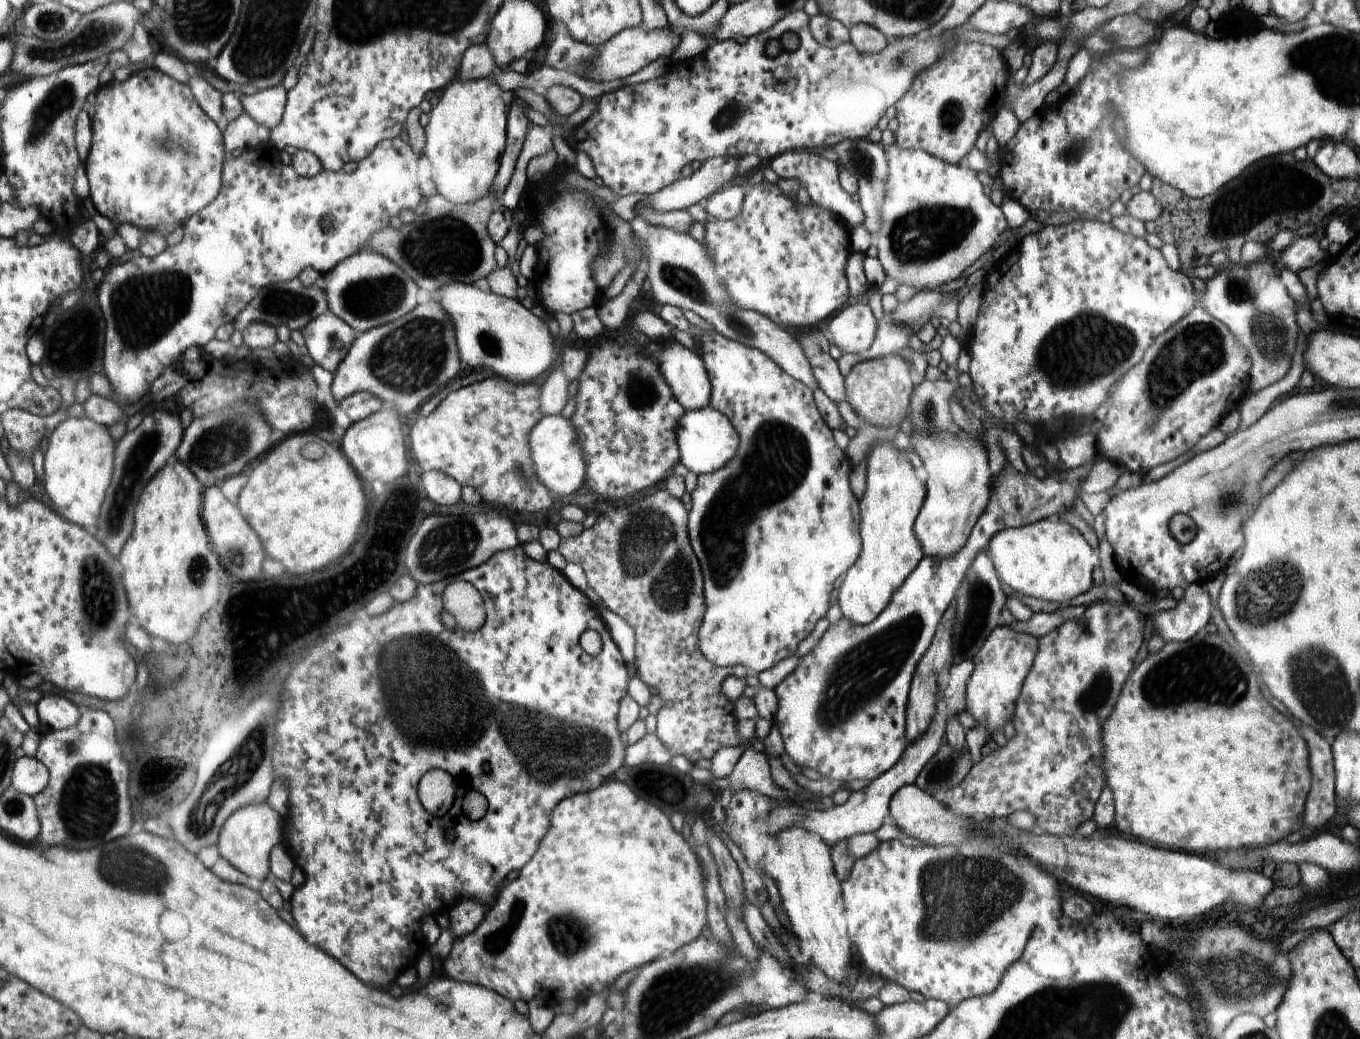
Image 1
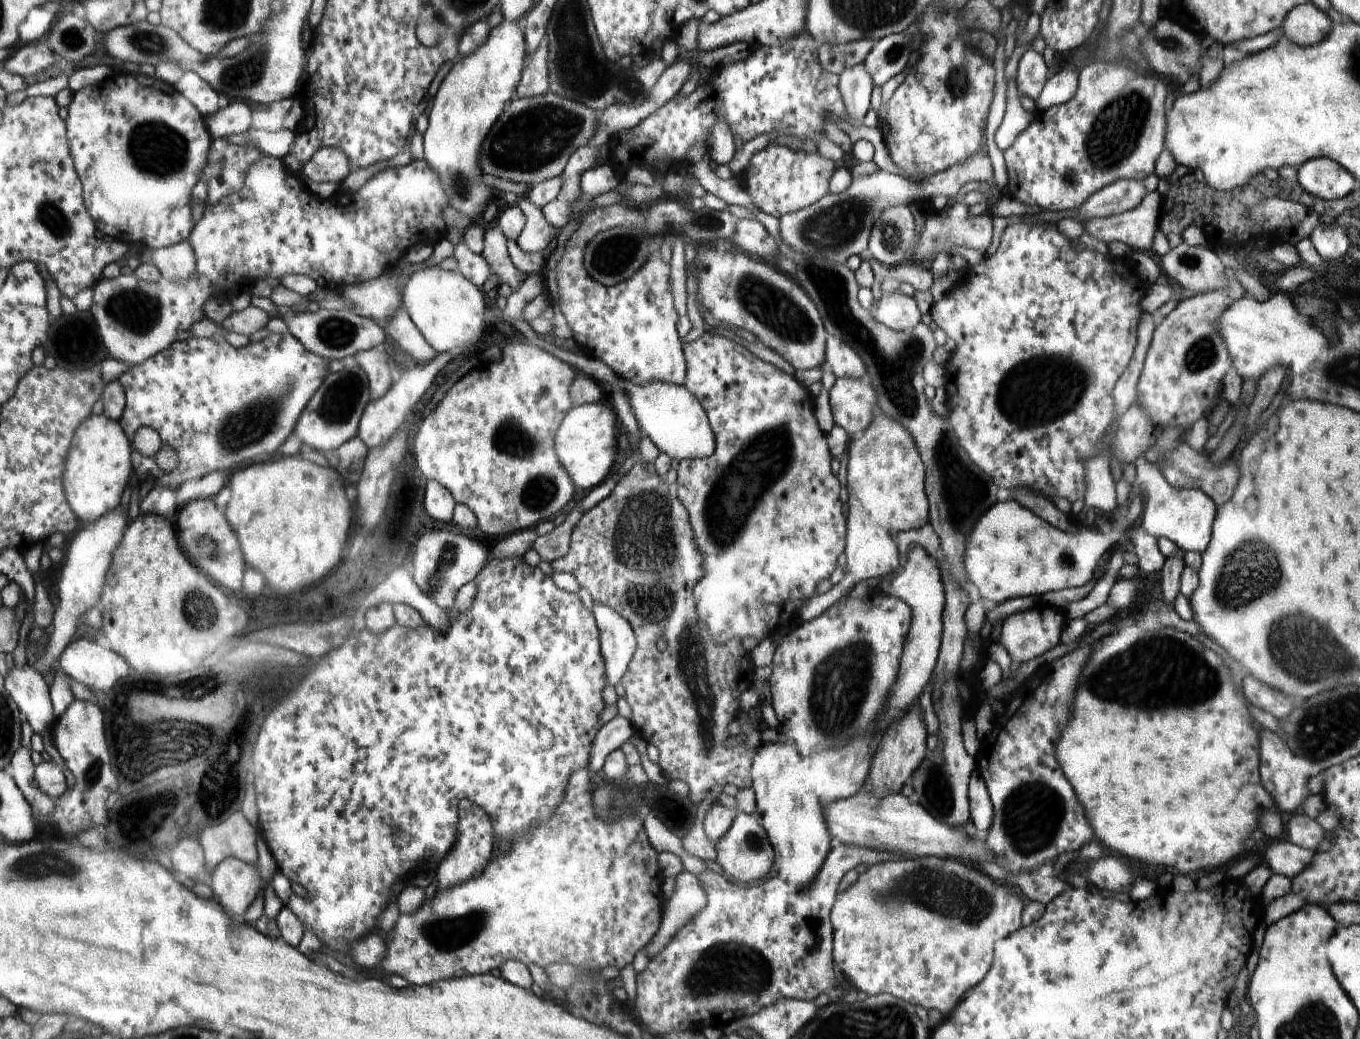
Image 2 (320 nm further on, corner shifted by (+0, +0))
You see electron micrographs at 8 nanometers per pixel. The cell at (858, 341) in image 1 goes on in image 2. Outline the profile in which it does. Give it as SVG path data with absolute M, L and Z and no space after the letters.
M830 334L827 341L828 367L832 369L836 379L838 378L858 378L864 382L867 380L867 371L860 354L852 350L844 339L837 338Z

